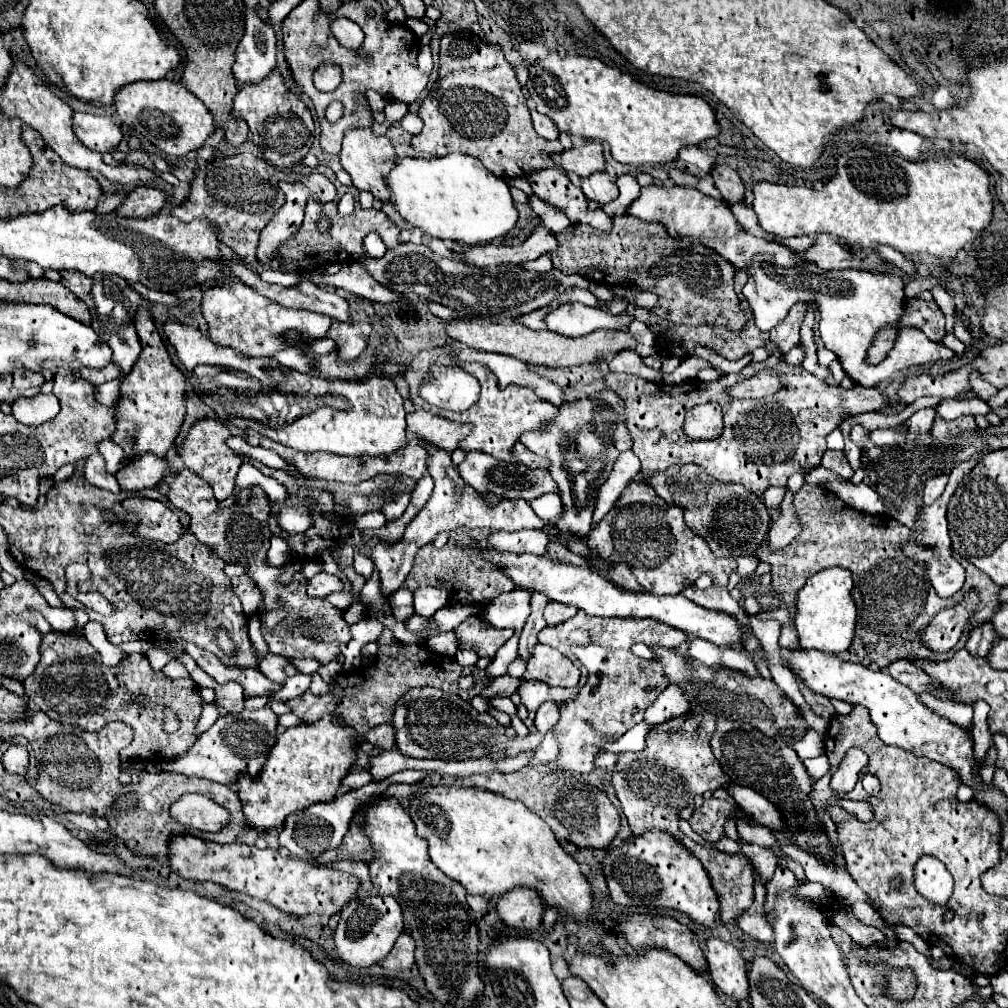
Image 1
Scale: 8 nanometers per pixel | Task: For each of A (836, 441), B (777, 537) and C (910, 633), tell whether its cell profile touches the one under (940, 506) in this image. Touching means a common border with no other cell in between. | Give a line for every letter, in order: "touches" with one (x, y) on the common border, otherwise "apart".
A: apart
B: apart
C: touches (921, 566)

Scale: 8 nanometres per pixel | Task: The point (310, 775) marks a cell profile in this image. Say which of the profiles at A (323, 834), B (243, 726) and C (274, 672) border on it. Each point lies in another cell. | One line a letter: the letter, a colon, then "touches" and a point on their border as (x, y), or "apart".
A: touches (308, 807)
B: touches (260, 768)
C: apart

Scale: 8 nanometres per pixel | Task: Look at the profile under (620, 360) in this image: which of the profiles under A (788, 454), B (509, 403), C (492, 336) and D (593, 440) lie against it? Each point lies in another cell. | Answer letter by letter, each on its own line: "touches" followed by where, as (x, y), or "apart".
A: touches (636, 375)
B: apart
C: touches (621, 351)
D: apart

